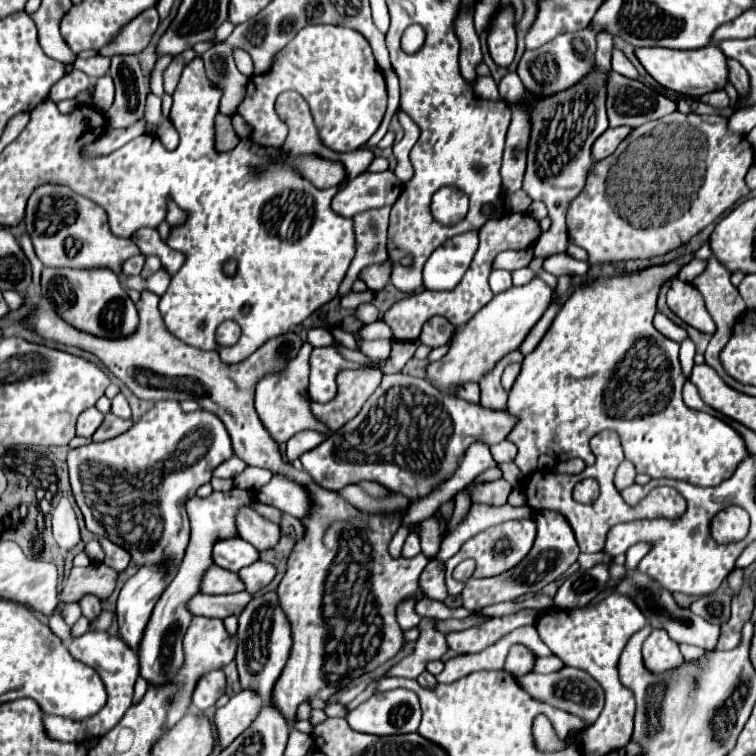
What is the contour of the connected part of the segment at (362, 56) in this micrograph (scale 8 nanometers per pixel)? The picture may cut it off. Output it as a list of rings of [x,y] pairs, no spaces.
[[[326,24],[306,26],[276,54],[266,74],[250,78],[246,96],[238,106],[238,114],[252,126],[250,140],[254,144],[270,148],[284,146],[288,126],[276,114],[274,104],[286,90],[296,90],[302,94],[312,110],[322,144],[334,152],[352,152],[362,148],[378,130],[386,112],[384,74],[376,66],[366,38],[352,28]]]

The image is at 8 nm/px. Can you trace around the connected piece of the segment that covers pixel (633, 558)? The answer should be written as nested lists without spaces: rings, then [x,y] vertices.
[[[634,544],[628,552],[626,552],[626,570],[634,570],[638,566],[638,562],[650,552],[650,544]]]

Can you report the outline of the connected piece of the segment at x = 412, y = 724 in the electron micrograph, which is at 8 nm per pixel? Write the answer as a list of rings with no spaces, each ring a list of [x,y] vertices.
[[[396,688],[396,690],[390,690],[390,692],[370,696],[366,702],[362,702],[358,708],[354,708],[352,712],[346,714],[346,722],[352,726],[352,730],[364,732],[364,734],[376,734],[376,736],[410,734],[410,732],[418,730],[420,714],[422,712],[420,712],[418,696],[410,690]]]

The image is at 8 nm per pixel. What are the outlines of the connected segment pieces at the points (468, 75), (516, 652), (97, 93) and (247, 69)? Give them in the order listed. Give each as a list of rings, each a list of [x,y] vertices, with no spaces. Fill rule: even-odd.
[[[462,12],[456,18],[456,34],[460,38],[460,70],[466,80],[476,78],[476,66],[482,62],[482,50],[478,34],[472,26],[472,12]]]
[[[516,646],[508,654],[504,670],[508,670],[512,676],[520,678],[520,676],[532,672],[532,666],[534,666],[534,654],[530,650],[524,650],[522,646]]]
[[[106,74],[102,78],[98,78],[96,82],[96,90],[94,90],[94,106],[96,108],[110,108],[110,104],[114,102],[115,87],[112,78]]]
[[[234,50],[234,60],[236,60],[236,66],[238,66],[238,70],[244,74],[244,76],[252,76],[254,74],[254,62],[252,62],[252,58],[246,54],[246,52],[242,52],[242,50]]]

